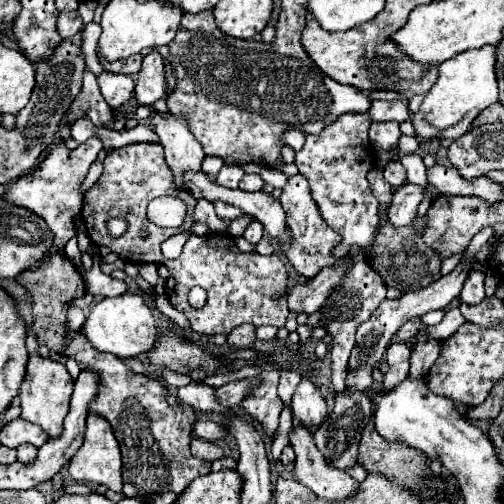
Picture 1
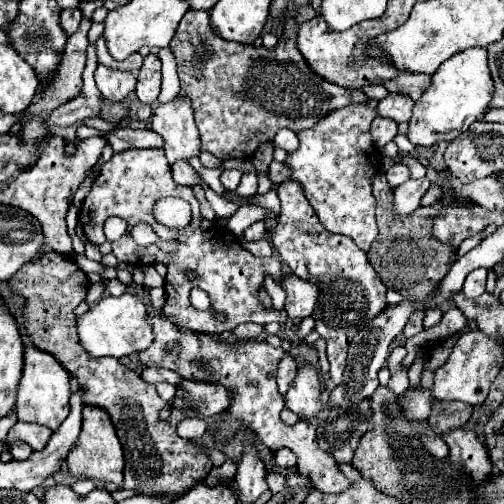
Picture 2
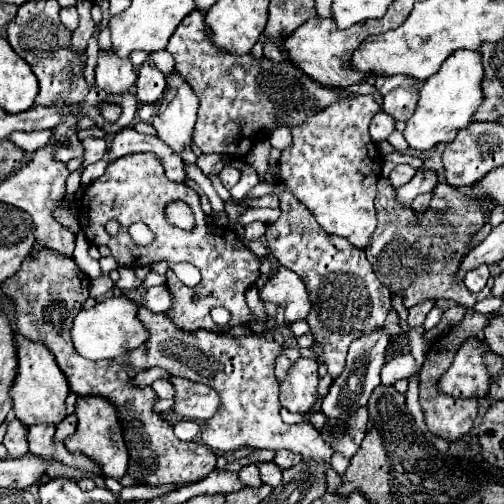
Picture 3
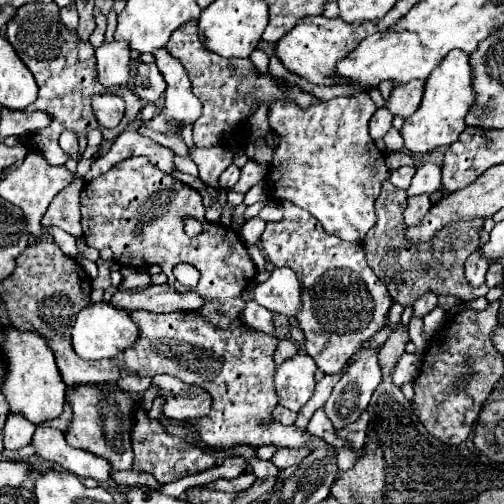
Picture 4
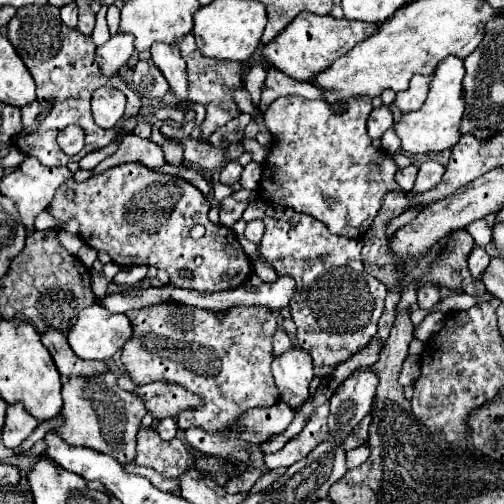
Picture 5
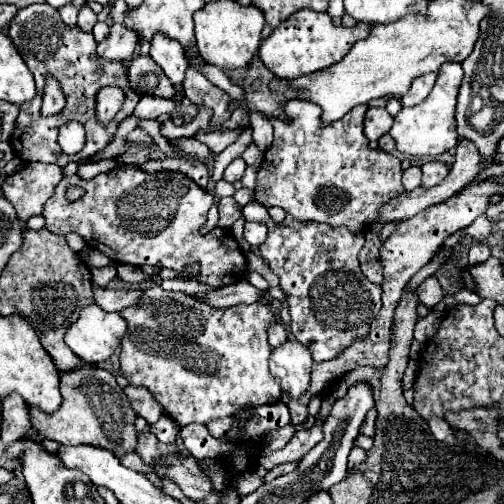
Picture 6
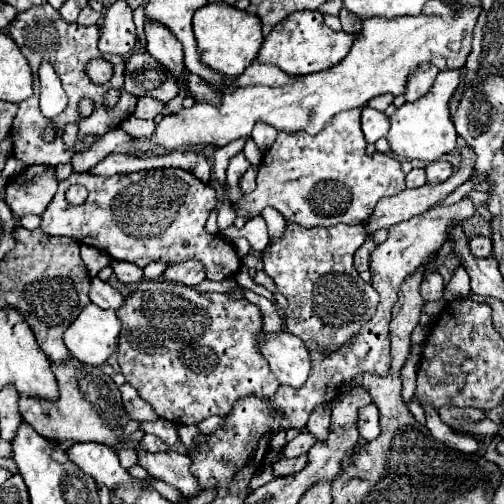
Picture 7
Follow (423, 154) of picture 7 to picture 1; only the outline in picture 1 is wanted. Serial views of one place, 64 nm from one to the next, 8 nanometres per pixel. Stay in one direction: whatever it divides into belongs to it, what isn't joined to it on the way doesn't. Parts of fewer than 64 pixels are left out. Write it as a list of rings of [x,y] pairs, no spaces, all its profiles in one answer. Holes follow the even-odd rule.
[[[488,44],[480,50],[468,50],[456,54],[454,58],[440,64],[440,74],[436,84],[426,94],[420,110],[414,114],[412,124],[418,138],[458,138],[468,132],[472,120],[490,104],[498,102],[498,82],[496,82],[496,46]]]

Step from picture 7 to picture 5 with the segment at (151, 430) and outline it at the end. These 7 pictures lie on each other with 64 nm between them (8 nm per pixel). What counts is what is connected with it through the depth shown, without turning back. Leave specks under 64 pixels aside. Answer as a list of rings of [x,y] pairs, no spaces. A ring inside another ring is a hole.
[[[164,418],[156,426],[156,430],[160,432],[160,438],[164,438],[164,440],[170,440],[170,438],[174,438],[178,434],[178,426],[176,426],[176,422],[172,418]]]

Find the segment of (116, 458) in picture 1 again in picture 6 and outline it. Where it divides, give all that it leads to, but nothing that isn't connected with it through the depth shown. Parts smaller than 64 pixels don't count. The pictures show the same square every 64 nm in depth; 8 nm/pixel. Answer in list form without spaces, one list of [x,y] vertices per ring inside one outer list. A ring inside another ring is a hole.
[[[78,368],[66,374],[60,374],[60,392],[62,406],[54,414],[42,414],[40,410],[30,410],[32,426],[40,436],[56,440],[60,444],[90,444],[112,452],[116,458],[122,458],[136,448],[136,428],[134,422],[138,414],[134,412],[124,390],[116,384],[112,372],[102,368]]]

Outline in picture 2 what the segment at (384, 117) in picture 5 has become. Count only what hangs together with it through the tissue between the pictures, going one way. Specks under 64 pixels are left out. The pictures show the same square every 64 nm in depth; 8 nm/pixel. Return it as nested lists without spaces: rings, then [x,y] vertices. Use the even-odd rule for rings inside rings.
[[[380,116],[374,118],[372,122],[372,128],[370,128],[370,134],[372,134],[372,142],[378,150],[384,150],[384,146],[394,140],[394,136],[398,134],[398,124],[392,122],[392,120],[384,120]]]

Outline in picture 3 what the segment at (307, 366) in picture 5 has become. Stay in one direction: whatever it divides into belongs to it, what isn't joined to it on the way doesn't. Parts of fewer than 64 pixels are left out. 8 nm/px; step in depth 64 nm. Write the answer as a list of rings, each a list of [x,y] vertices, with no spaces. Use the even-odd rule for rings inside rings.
[[[298,358],[288,378],[280,384],[280,404],[290,412],[310,414],[318,402],[318,364],[312,358]]]

